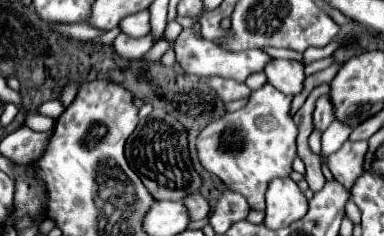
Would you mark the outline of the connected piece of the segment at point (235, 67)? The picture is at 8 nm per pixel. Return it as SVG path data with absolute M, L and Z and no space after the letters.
M195 22L191 28L183 28L183 32L173 42L173 50L175 50L177 62L185 68L185 72L197 74L197 76L221 76L221 78L231 78L231 80L237 80L237 82L245 82L247 76L251 76L255 72L263 72L263 68L273 60L263 50L223 52L217 44L213 44L211 40L205 40L201 36L199 22Z

